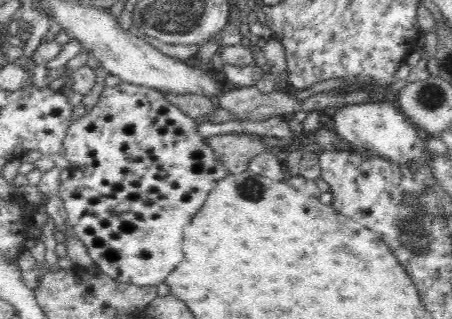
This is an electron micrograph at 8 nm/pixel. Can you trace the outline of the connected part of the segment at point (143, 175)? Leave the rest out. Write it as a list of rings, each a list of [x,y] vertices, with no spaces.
[[[121,82],[114,87],[105,87],[94,108],[71,123],[63,142],[65,159],[72,164],[69,168],[71,174],[68,180],[59,185],[58,192],[64,202],[68,222],[73,226],[76,237],[86,245],[88,254],[98,264],[102,273],[122,283],[142,287],[157,286],[164,283],[168,273],[174,271],[176,265],[184,259],[182,247],[184,247],[185,228],[192,224],[193,218],[200,211],[200,207],[208,199],[208,193],[218,185],[220,179],[224,179],[229,173],[223,161],[219,161],[212,147],[208,146],[206,138],[198,133],[199,121],[196,120],[208,122],[209,115],[214,111],[216,111],[216,107],[209,98],[194,94],[176,95],[170,92],[158,92],[145,86]]]

